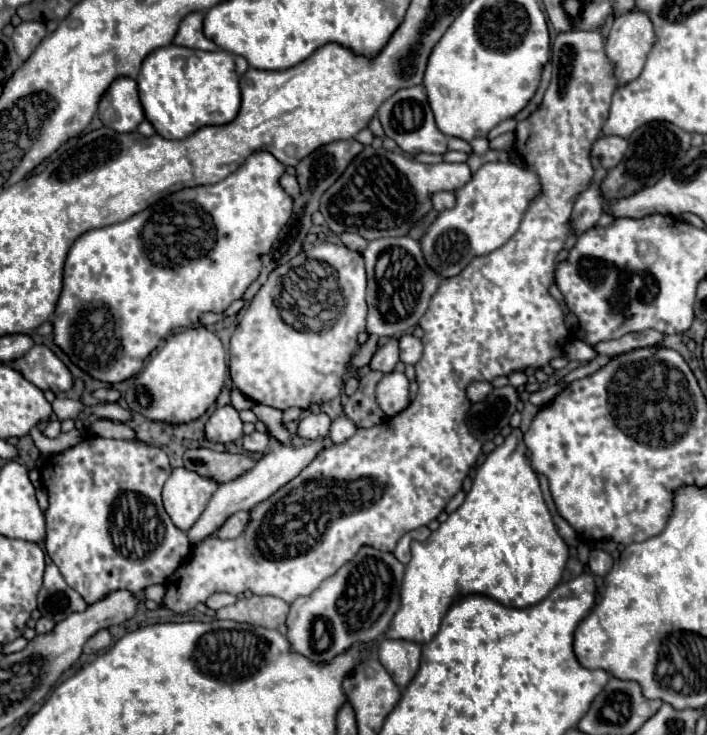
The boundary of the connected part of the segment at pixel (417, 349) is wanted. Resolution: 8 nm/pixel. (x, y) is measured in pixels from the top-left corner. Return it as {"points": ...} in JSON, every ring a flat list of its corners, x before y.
{"points":[[403,335,399,339,399,349,401,349,401,361,405,365,415,365,421,359,421,353,423,353,419,339,413,337,413,335]]}

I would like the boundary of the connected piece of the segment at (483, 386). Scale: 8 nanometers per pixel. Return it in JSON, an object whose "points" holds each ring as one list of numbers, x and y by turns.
{"points":[[475,381,475,383,471,383,471,385,467,385,467,397,469,397,469,401,473,401,473,403,477,403,477,401,481,401,481,399,485,399,485,395,489,395,489,391,491,391,493,387,491,387,491,383,487,383,487,381]]}

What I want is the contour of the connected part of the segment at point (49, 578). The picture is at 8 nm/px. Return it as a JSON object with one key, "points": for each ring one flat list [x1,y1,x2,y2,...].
{"points":[[55,563,47,565,43,587,47,591,47,593,39,593,39,611,43,617,49,617,55,623,59,623,71,613,87,609,85,599,65,583]]}

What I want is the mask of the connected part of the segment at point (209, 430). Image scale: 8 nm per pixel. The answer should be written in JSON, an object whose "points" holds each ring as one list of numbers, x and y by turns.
{"points":[[233,405,217,407,205,425,205,435,213,443,231,443,243,437,243,423]]}

